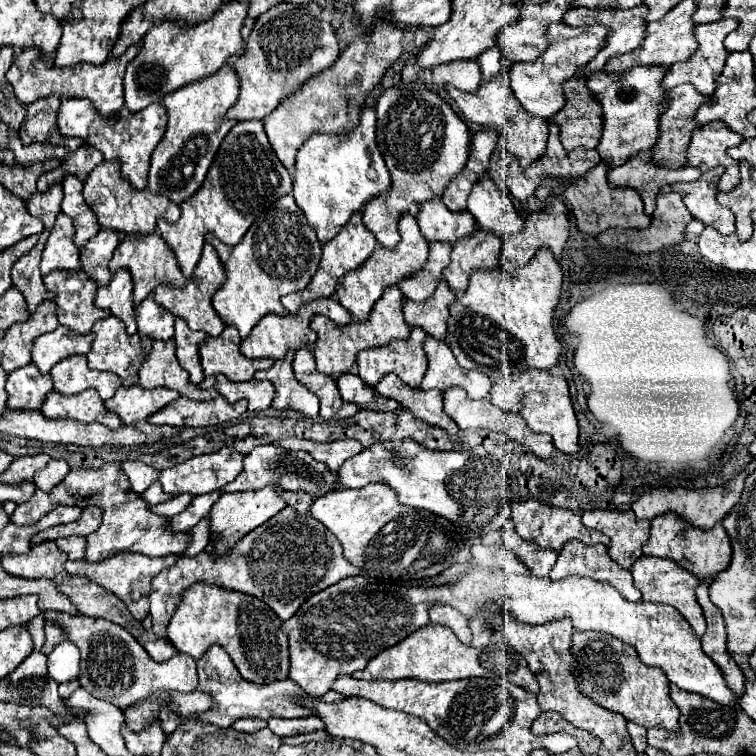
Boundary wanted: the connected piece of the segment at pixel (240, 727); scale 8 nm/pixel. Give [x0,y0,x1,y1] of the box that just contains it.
[232,718,267,733]

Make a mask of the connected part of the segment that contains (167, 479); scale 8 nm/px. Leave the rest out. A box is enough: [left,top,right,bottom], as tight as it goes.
[158,448,244,496]

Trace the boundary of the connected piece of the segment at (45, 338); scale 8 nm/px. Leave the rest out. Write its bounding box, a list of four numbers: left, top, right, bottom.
[32,326,92,374]

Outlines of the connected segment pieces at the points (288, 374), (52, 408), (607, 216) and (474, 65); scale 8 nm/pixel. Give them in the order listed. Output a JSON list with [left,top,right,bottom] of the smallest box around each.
[[256,352,320,418],[42,390,122,430],[536,164,650,236],[402,58,480,92]]

